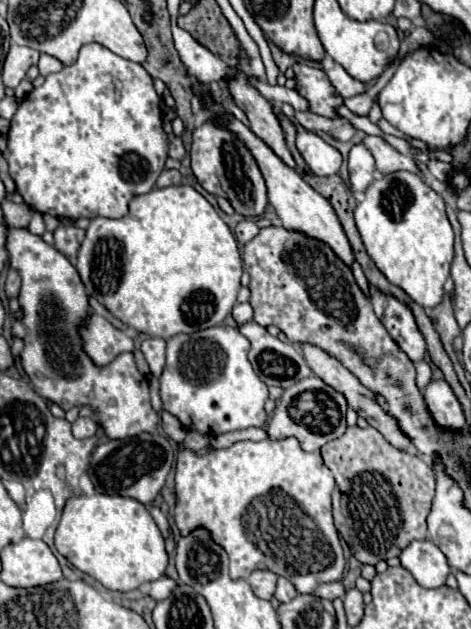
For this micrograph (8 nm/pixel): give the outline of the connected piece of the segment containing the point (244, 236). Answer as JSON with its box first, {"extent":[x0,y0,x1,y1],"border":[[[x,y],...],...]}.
{"extent":[234,219,260,244],"border":[[[243,219],[239,222],[235,228],[234,235],[239,244],[246,244],[248,241],[252,240],[260,231],[260,228],[255,222],[250,219]]]}

